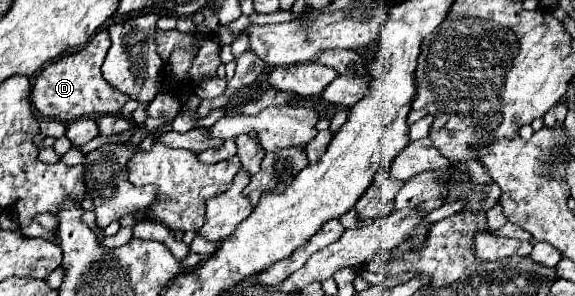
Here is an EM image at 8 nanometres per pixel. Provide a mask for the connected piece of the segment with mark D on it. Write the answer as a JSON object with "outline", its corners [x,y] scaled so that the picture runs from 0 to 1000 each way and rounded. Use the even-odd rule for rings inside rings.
{"outline":[[[184,101],[167,108],[153,149],[146,149],[139,169],[111,182],[108,196],[80,216],[56,291],[56,358],[77,392],[94,405],[129,405],[139,392],[170,392],[170,385],[209,385],[212,358],[223,345],[223,318],[209,318],[198,291],[191,291],[174,223],[181,209],[181,189],[191,162],[191,128]]]}

